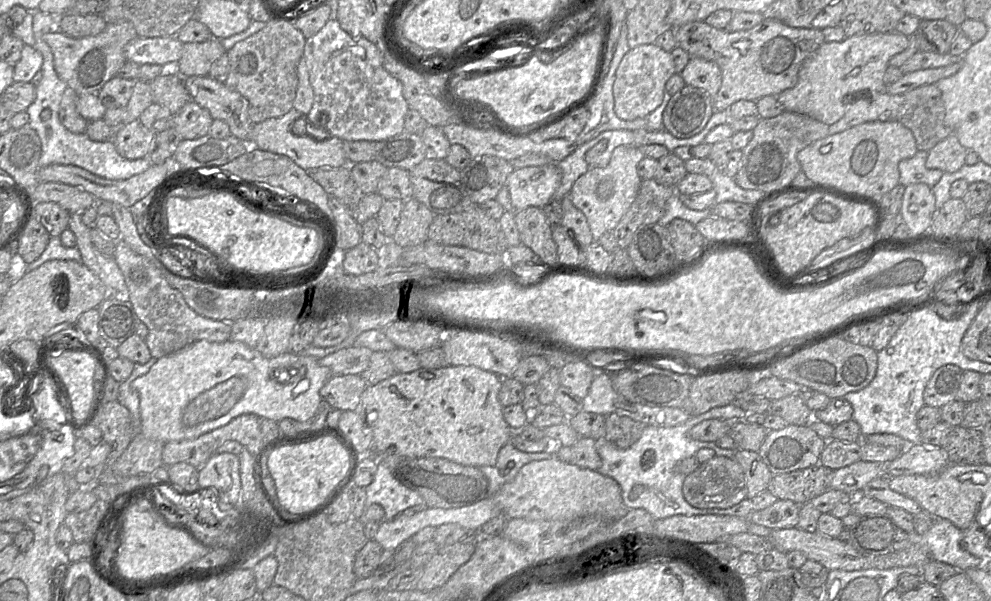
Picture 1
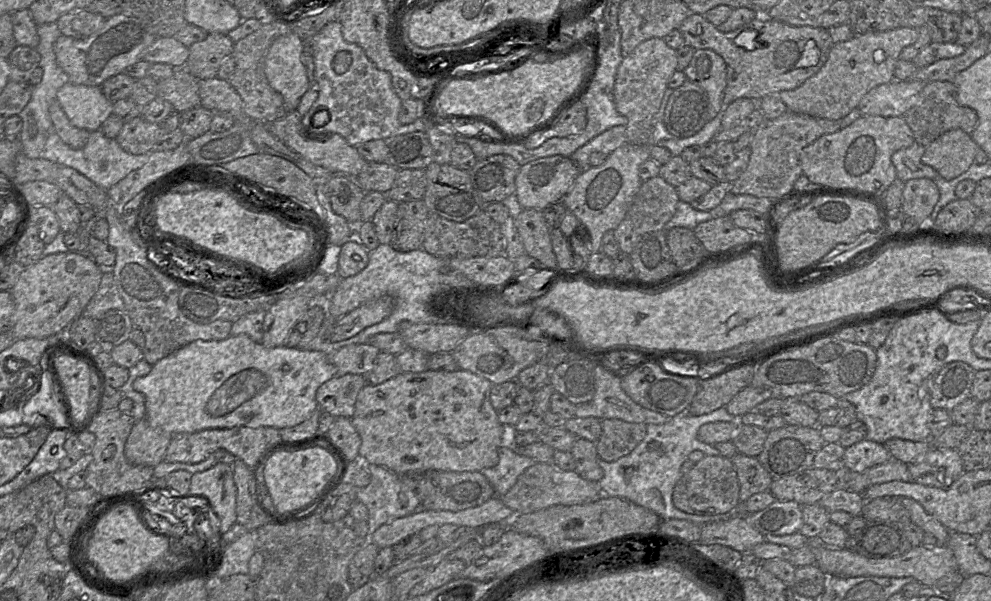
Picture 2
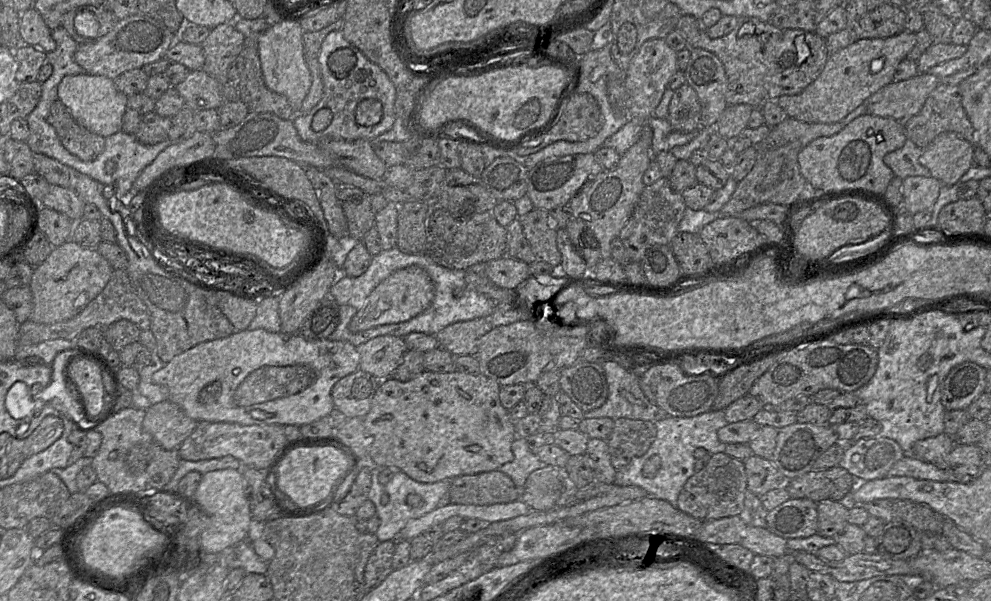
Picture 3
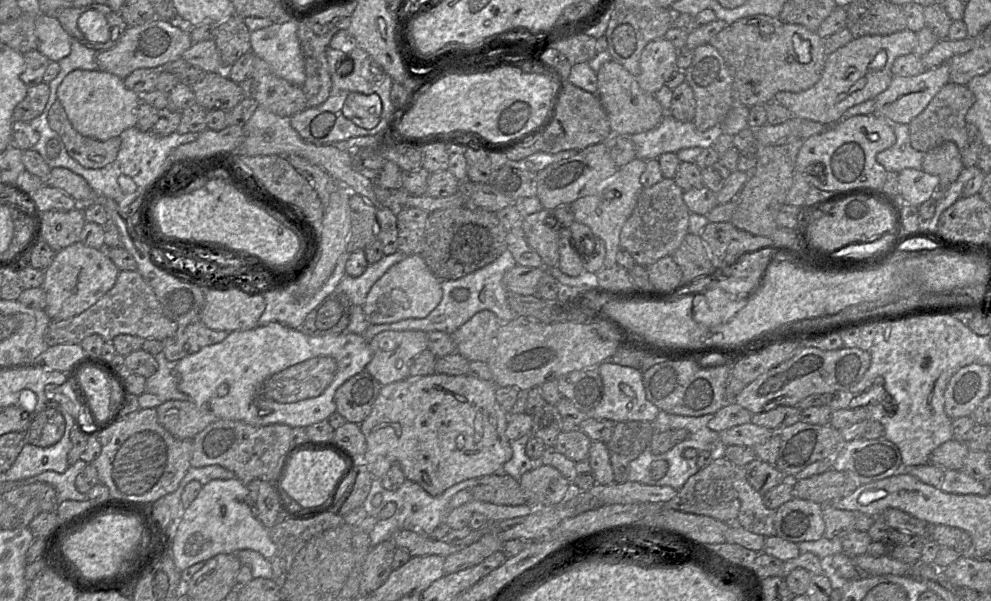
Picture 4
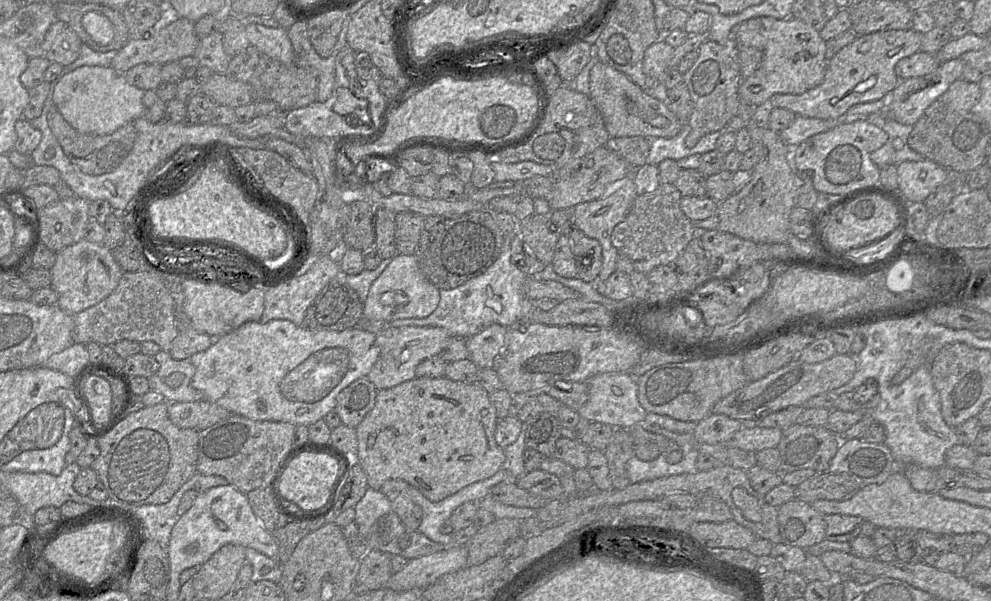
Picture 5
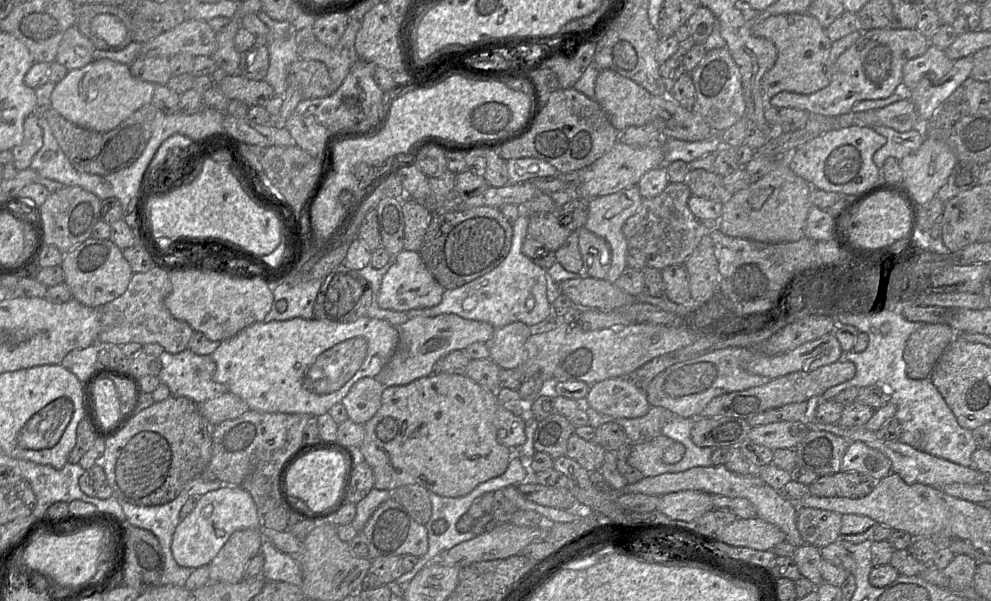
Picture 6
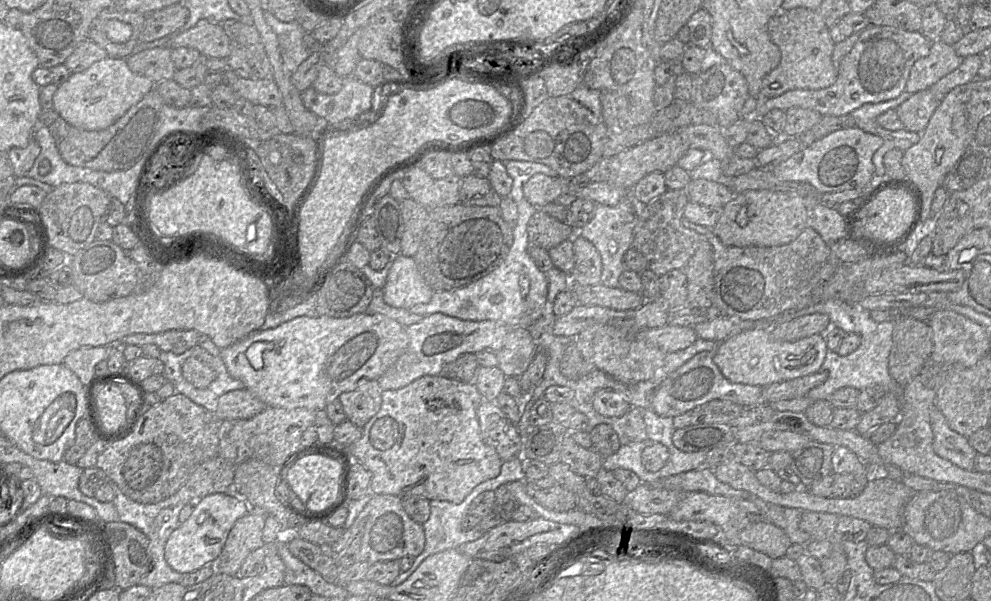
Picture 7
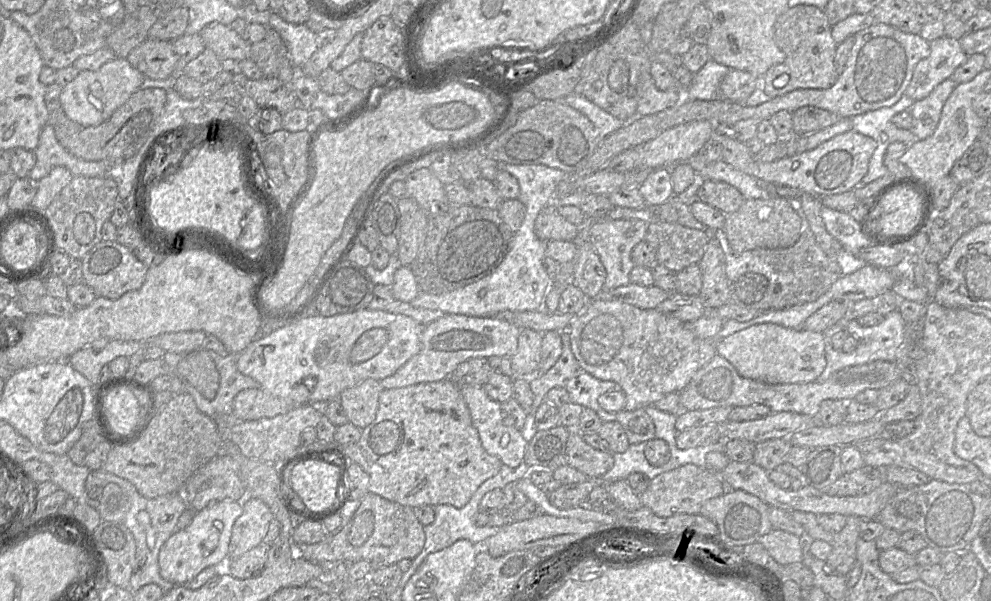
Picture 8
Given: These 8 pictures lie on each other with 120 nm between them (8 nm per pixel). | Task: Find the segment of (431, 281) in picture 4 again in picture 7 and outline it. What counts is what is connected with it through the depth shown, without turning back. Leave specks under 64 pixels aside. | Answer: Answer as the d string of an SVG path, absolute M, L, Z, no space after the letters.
M394 256L383 288L383 297L389 306L408 309L431 301L433 290L420 274L413 257Z

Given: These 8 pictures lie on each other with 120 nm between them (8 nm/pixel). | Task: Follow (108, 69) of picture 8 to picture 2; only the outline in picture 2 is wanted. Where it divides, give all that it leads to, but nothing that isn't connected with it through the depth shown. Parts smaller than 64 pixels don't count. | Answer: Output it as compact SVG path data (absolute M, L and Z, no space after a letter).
M74 84L63 85L56 100L71 124L77 128L97 131L113 113L113 105L103 94L100 86Z

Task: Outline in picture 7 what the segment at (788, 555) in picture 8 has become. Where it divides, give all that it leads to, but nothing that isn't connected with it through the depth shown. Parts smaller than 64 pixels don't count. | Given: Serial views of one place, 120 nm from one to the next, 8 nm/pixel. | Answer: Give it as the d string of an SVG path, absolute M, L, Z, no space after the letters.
M759 521L739 533L739 544L777 559L785 556L792 542L782 528L770 521Z

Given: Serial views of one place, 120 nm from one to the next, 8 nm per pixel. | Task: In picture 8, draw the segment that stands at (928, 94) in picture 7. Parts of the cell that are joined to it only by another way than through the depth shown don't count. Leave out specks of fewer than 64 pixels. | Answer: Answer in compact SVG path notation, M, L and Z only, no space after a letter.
M948 78L937 85L927 97L914 101L910 108L913 116L913 125L910 131L918 139L925 139L933 134L943 106L955 87L956 83Z

